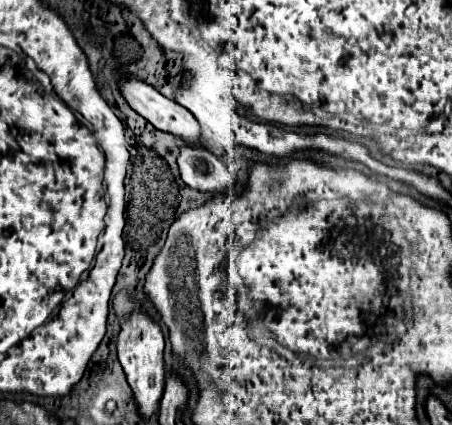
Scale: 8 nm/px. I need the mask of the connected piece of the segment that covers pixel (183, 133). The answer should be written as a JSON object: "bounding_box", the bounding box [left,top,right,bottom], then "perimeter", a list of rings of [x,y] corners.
{"bounding_box":[121,78,199,144],"perimeter":[[[135,78],[121,82],[121,92],[127,98],[129,106],[133,106],[133,110],[147,118],[157,130],[173,134],[189,144],[197,142],[195,132],[199,132],[199,124],[195,116],[175,100],[163,96],[153,86]]]}

